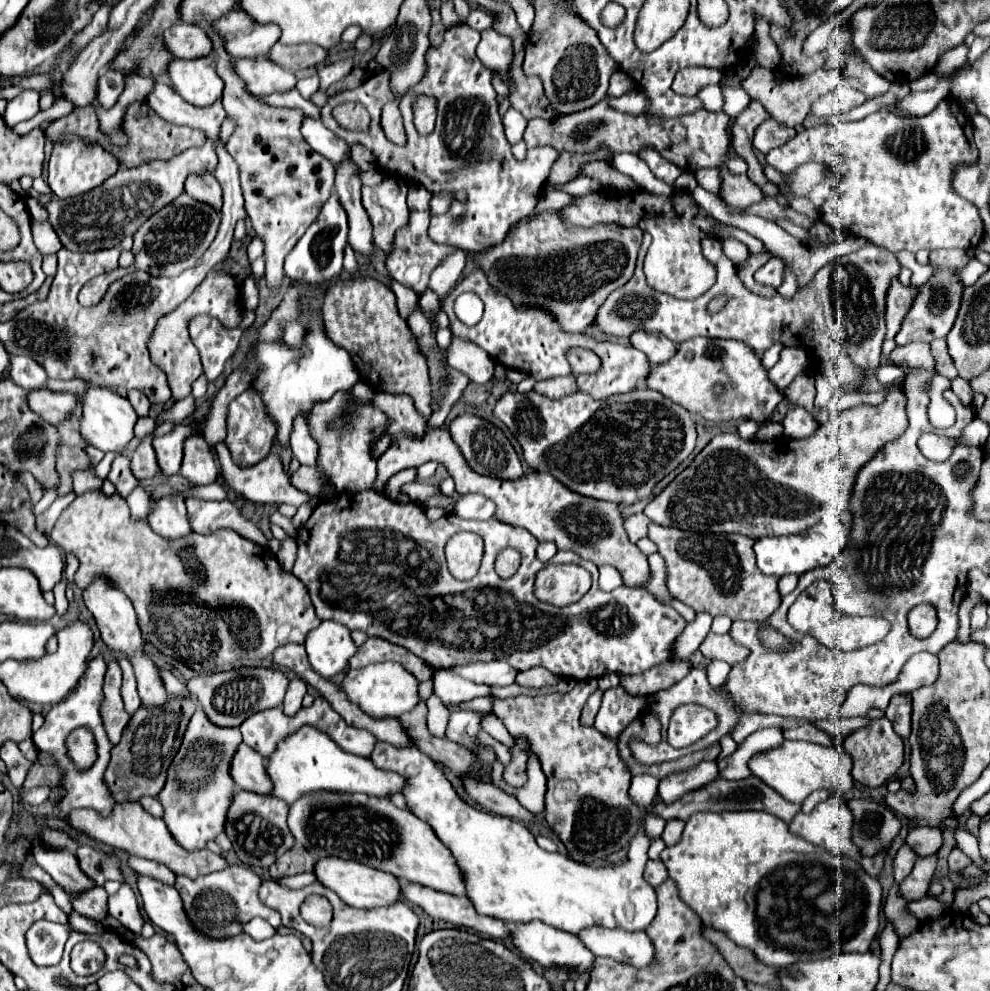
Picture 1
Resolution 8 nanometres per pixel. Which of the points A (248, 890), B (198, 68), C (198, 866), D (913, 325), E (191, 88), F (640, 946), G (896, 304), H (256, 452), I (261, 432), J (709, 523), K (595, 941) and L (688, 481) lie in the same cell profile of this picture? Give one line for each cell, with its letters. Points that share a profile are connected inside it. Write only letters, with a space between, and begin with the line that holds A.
A
B E
C
D
F K
G
H I
J L

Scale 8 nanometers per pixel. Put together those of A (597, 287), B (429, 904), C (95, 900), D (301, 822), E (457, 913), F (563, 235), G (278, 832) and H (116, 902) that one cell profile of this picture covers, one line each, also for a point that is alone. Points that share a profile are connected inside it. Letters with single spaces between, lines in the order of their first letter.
A F
B E
C
D
G
H

